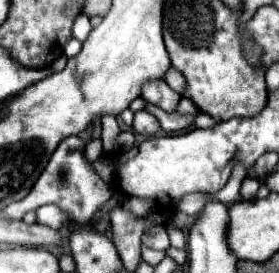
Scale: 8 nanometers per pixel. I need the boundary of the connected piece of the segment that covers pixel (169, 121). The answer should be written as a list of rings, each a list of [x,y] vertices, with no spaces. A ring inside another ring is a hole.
[[[146,103],[146,111],[152,113],[160,123],[162,123],[162,129],[164,131],[182,131],[182,129],[188,129],[194,123],[194,115],[180,115],[180,113],[172,112],[166,113],[150,103]]]

